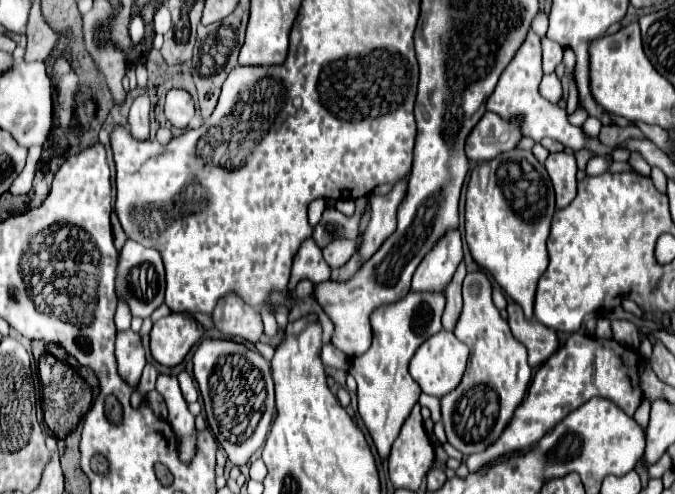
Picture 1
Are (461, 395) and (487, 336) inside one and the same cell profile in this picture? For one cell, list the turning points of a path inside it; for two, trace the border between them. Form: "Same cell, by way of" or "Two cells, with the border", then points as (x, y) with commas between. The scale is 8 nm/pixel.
Same cell, by way of (490, 350)

